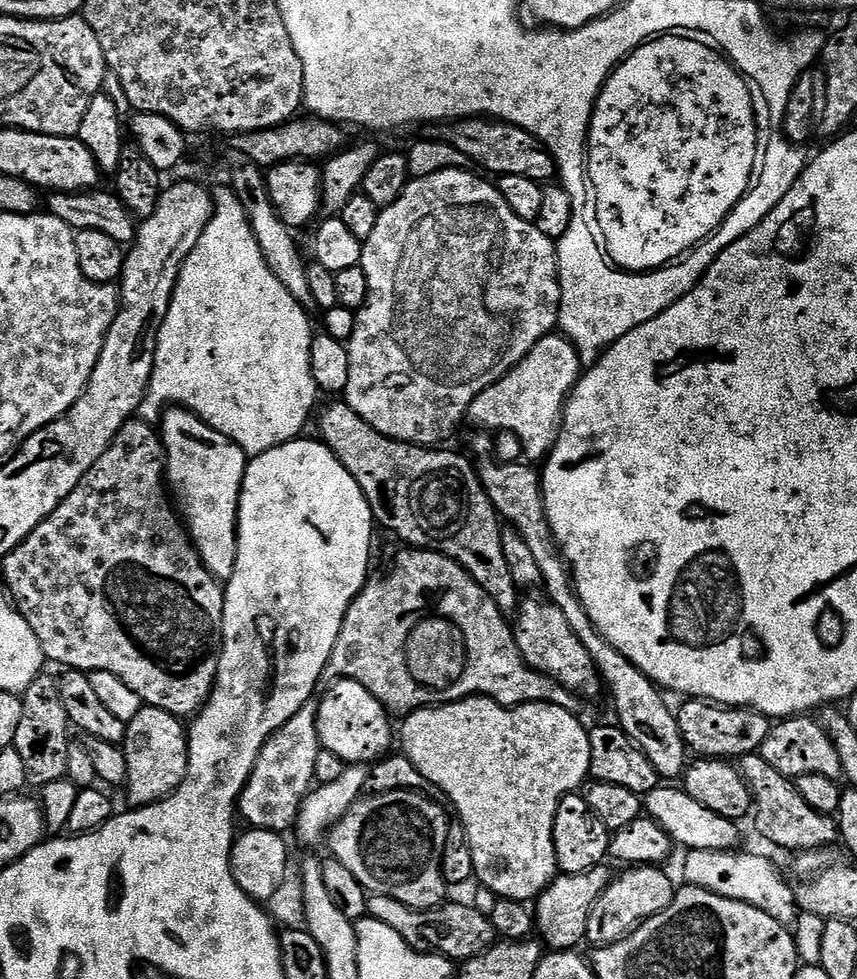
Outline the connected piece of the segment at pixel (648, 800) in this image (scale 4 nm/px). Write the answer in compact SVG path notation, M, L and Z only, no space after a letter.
M661 786L650 790L642 798L642 808L647 819L656 822L672 839L673 845L680 847L681 844L684 850L730 852L737 847L736 843L740 840L741 825L737 821L722 818L722 814L714 814L714 810L706 810L702 802L694 802L694 798L690 798L690 794L686 794L680 786Z

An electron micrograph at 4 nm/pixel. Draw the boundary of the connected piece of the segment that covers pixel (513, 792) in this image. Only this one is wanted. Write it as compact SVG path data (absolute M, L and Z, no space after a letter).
M469 696L466 700L455 700L452 704L438 704L435 708L419 708L417 712L409 712L403 717L404 725L399 725L398 728L398 744L401 744L403 755L407 756L410 762L414 762L414 766L422 774L422 778L426 778L428 783L433 784L436 788L437 793L450 805L452 803L451 811L458 815L458 822L464 828L464 833L468 839L468 845L470 846L470 854L474 858L474 876L475 879L479 881L481 885L485 888L489 888L491 892L498 898L503 898L505 900L523 900L525 902L535 901L536 897L540 895L541 892L546 890L546 886L551 880L555 880L558 875L558 869L556 867L556 855L554 854L554 814L558 810L558 802L562 802L564 796L573 795L589 779L590 776L590 738L588 737L589 729L584 728L582 721L576 717L577 713L575 711L563 708L562 706L554 706L553 704L518 704L515 708L505 708L503 704L489 700L487 696Z

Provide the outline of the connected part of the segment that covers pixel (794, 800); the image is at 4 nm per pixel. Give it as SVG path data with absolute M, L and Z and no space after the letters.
M758 754L739 757L740 777L746 782L748 795L752 797L754 816L756 812L756 832L764 840L769 840L776 848L785 848L791 854L819 852L831 849L832 843L840 840L840 827L835 816L818 814L798 794L795 783L789 777L778 774L770 762Z

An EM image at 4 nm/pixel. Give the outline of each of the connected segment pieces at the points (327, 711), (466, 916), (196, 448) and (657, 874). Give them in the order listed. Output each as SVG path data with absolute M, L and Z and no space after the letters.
M337 680L329 688L332 689L316 704L316 725L321 749L330 754L338 754L338 758L342 758L345 765L368 766L389 755L391 748L388 747L394 744L394 724L392 728L391 722L388 721L390 713L384 704L378 702L378 698L374 698L374 694L370 694L370 690L366 690L366 686L353 680Z
M368 897L368 916L378 922L386 922L414 950L445 956L453 962L463 962L482 954L497 943L498 937L491 919L484 916L471 903L451 904L445 902L438 908L411 908L394 898Z
M173 406L165 411L158 424L158 431L164 441L164 467L166 484L174 497L175 507L186 525L188 535L196 546L200 561L215 580L227 582L234 574L234 562L238 558L238 538L236 519L240 517L240 491L244 485L244 471L248 469L249 457L245 456L237 444L230 442L218 430L206 426L187 408Z
M632 866L621 876L617 875L608 884L608 889L594 902L594 910L590 910L590 922L586 922L585 941L592 946L603 946L618 942L623 936L634 931L643 920L649 920L654 914L666 910L678 891L672 885L670 877L660 866Z

